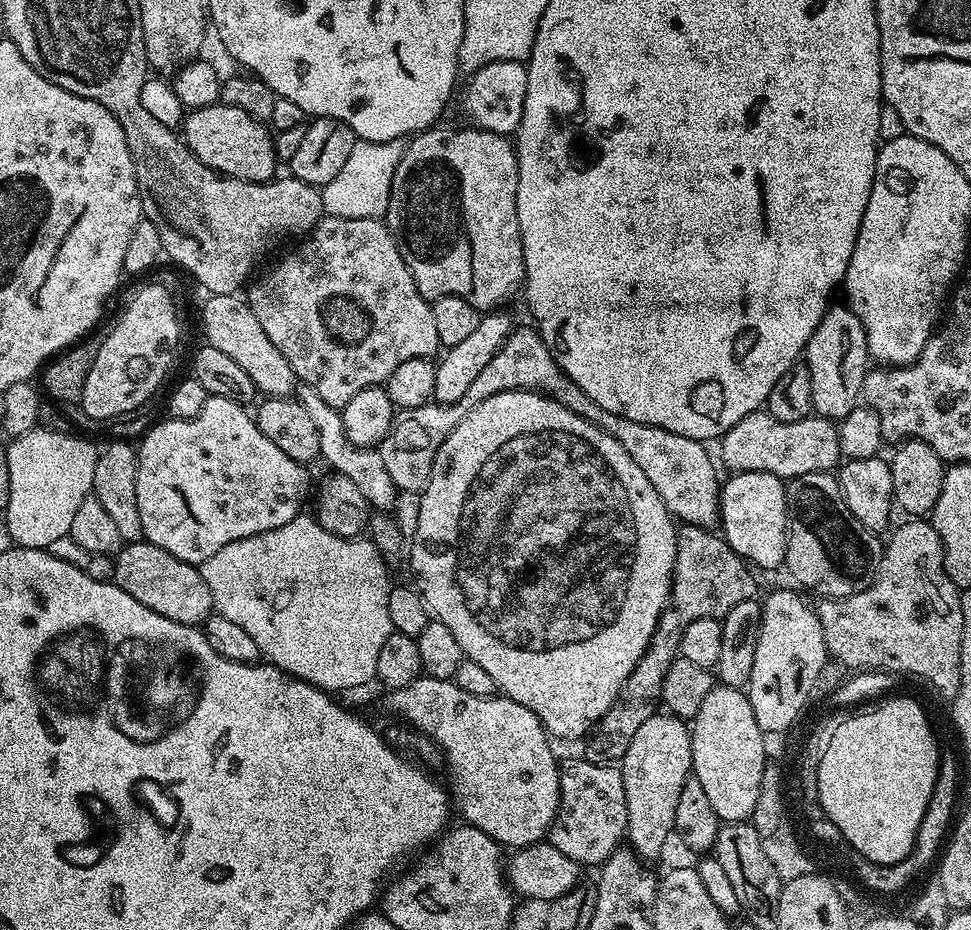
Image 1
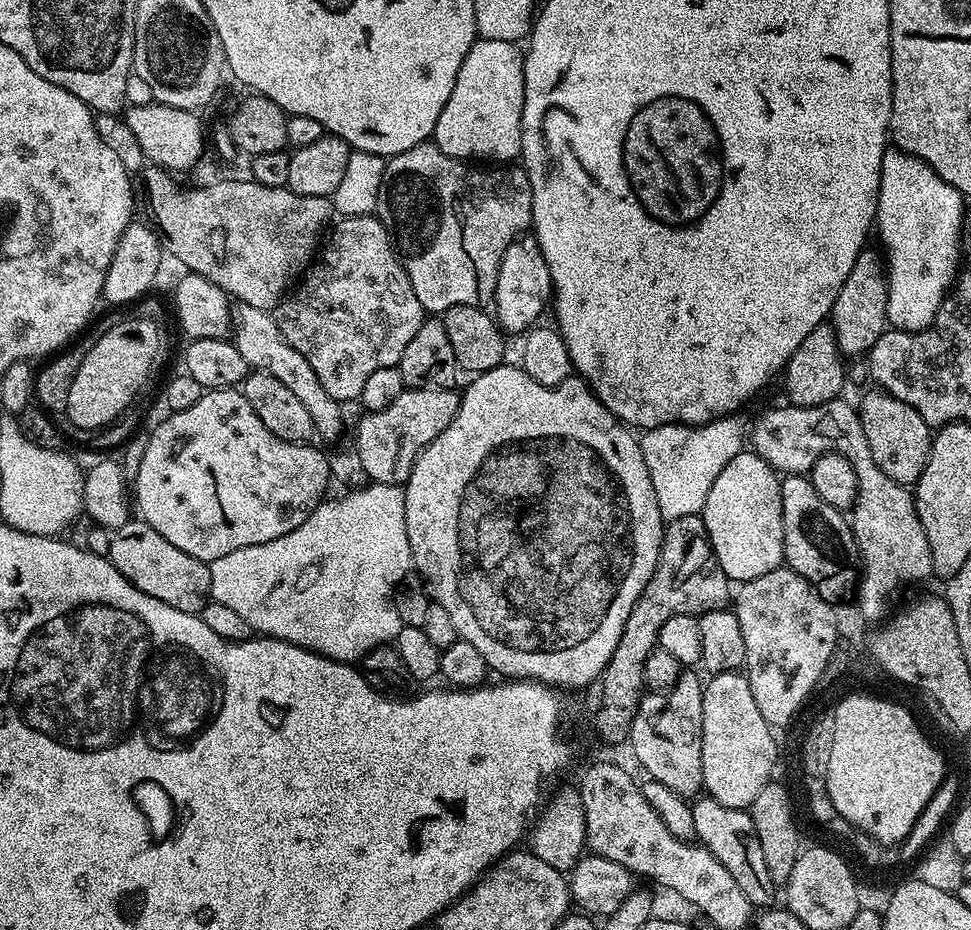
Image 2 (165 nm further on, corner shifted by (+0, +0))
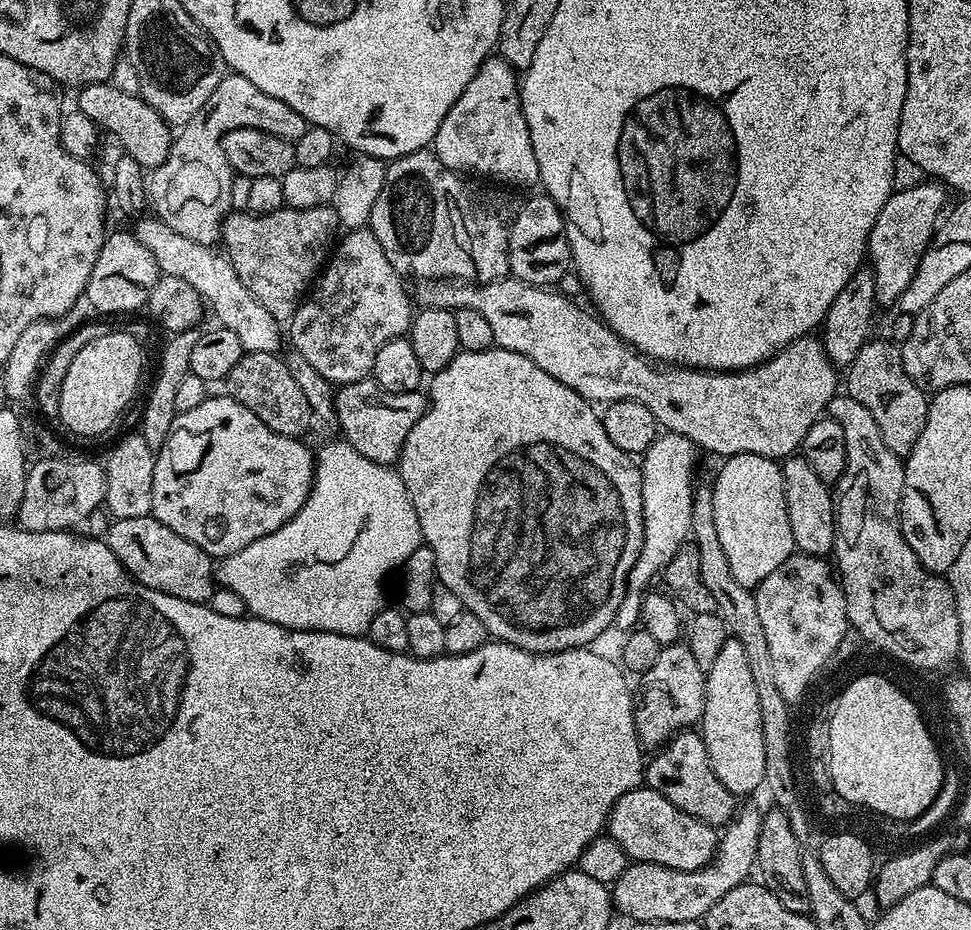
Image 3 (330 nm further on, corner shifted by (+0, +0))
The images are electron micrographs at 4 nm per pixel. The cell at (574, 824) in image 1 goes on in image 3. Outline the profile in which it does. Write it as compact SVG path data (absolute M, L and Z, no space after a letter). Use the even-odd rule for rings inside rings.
M638 786L614 802L606 832L626 853L629 861L657 864L679 872L693 872L711 864L718 843L717 829L678 810L662 798L662 794L647 786Z

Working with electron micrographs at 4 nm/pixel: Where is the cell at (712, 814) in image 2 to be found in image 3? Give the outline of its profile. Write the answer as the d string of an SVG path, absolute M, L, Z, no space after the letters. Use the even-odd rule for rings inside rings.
M685 730L672 737L656 756L647 761L644 770L644 784L653 788L662 798L666 798L678 810L698 818L703 824L719 829L732 821L738 811L737 797L733 796L722 782L718 782L718 774L710 766L710 758L706 754L706 742L703 735L696 730Z

